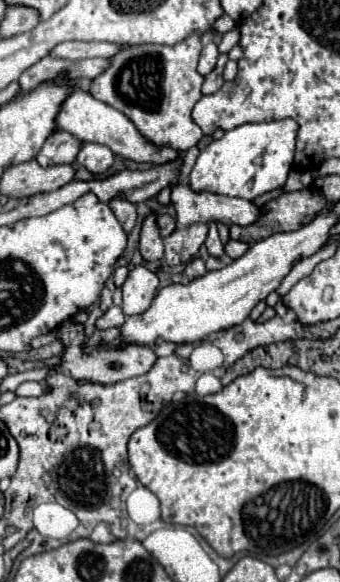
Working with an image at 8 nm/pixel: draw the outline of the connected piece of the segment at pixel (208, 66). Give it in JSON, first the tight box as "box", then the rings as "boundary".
{"box":[197,41,219,77],"boundary":[[[209,41],[209,43],[203,47],[203,51],[201,51],[201,57],[199,57],[199,67],[197,67],[197,71],[199,71],[203,77],[205,77],[205,75],[209,75],[209,73],[215,69],[217,57],[219,57],[219,53],[217,53],[217,45]]]}

